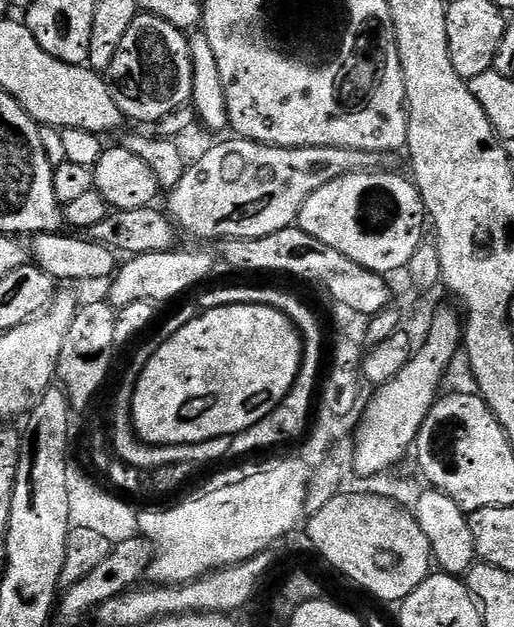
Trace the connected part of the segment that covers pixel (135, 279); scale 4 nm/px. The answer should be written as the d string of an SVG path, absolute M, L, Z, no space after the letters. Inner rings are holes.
M162 251L161 253L141 253L132 255L127 264L120 266L110 280L111 296L109 302L118 309L125 305L133 305L133 301L151 301L156 305L167 303L178 295L195 287L215 267L216 256L207 251Z

